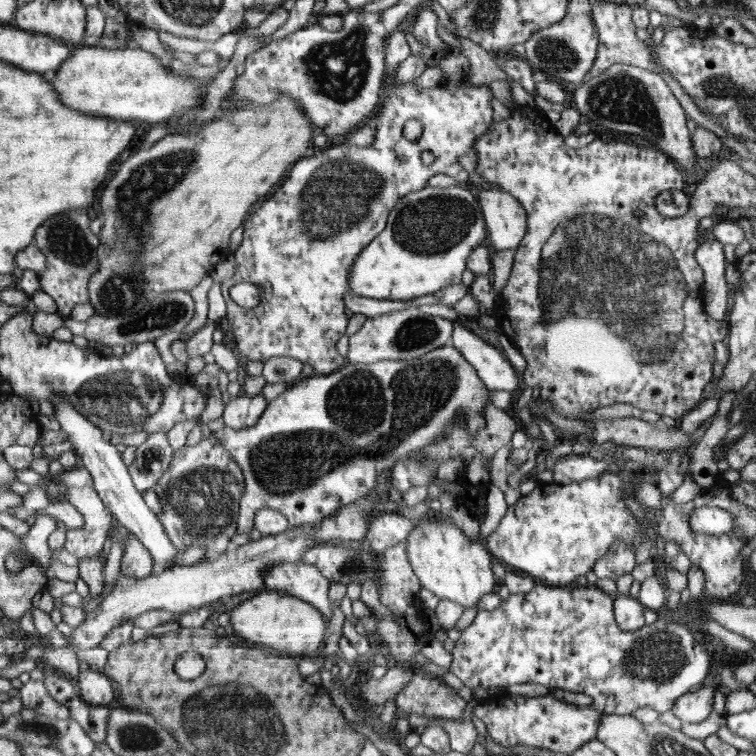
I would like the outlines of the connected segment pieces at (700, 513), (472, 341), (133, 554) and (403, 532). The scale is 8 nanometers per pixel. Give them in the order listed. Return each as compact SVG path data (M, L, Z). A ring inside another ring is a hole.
M698 506L690 513L690 528L694 532L720 536L725 532L734 532L734 515L718 506Z
M462 318L453 321L452 346L460 350L465 360L477 369L488 390L518 390L521 380L505 354L487 344L478 334L474 335L473 325L464 328L463 322Z
M116 522L116 525L110 529L109 538L109 543L113 540L126 542L124 543L124 550L122 550L120 568L120 572L124 575L140 579L157 570L150 552L144 547L142 541L131 530L126 529L122 523Z
M398 512L382 514L370 523L366 545L372 552L382 554L387 548L406 540L414 527L416 522Z

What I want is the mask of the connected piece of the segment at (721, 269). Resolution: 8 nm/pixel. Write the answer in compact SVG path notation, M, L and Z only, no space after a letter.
M706 234L706 241L698 245L694 256L705 270L706 309L713 321L727 320L730 314L731 291L724 279L726 259L723 244Z

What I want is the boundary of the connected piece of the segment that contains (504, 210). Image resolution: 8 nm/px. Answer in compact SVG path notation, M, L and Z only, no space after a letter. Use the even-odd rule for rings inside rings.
M494 188L480 190L476 201L485 213L493 252L516 250L525 238L528 227L528 213L521 201Z

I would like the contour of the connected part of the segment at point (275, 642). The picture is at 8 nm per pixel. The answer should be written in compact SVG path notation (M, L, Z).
M265 591L254 594L249 599L231 610L230 626L236 634L252 644L259 644L272 653L294 656L295 658L310 657L314 650L322 644L326 634L326 618L318 608L296 596L278 591Z

